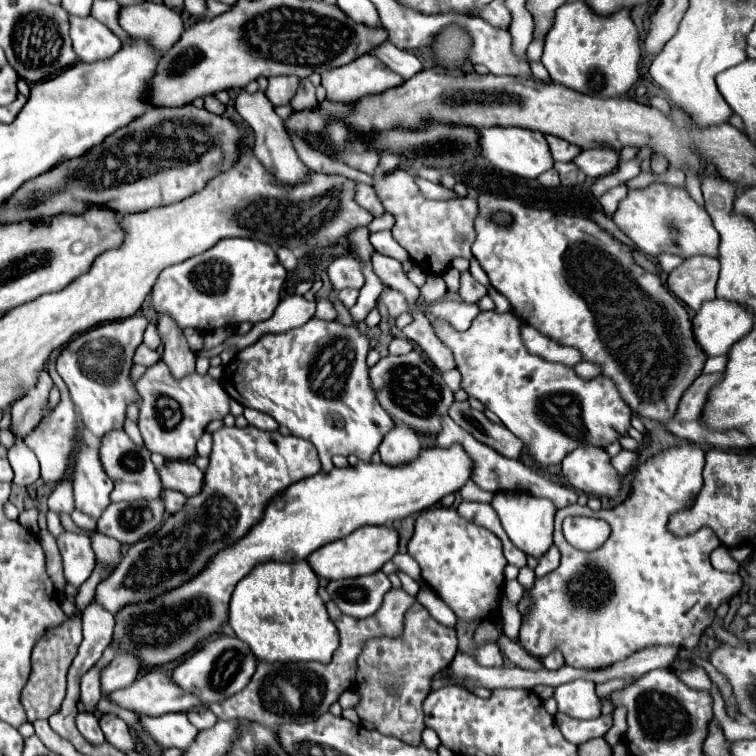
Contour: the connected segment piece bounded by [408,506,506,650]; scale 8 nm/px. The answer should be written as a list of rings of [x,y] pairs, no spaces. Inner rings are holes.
[[[432,506],[428,510],[422,510],[416,518],[414,536],[408,542],[408,554],[420,564],[424,582],[428,582],[460,618],[460,624],[456,628],[460,640],[458,648],[474,650],[472,632],[478,626],[476,620],[486,620],[492,616],[498,618],[494,604],[504,592],[506,560],[498,536],[492,536],[492,532],[480,528],[478,524],[462,520],[454,508]]]

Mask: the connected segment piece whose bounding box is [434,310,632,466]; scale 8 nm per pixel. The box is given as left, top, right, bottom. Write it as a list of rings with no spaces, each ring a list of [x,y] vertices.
[[[480,312],[472,326],[466,332],[454,330],[450,324],[444,320],[434,322],[434,330],[438,338],[452,350],[456,368],[462,374],[462,388],[468,392],[468,396],[478,398],[490,412],[494,412],[502,424],[518,436],[524,446],[528,448],[530,456],[540,464],[540,466],[552,466],[560,464],[568,452],[578,448],[580,444],[596,446],[596,448],[606,448],[610,442],[616,442],[622,438],[628,428],[630,428],[630,418],[632,412],[626,406],[626,402],[620,398],[616,386],[612,380],[606,376],[596,376],[592,380],[584,380],[576,376],[572,368],[564,368],[564,364],[548,362],[540,356],[530,354],[520,338],[520,318],[514,316],[512,312]]]

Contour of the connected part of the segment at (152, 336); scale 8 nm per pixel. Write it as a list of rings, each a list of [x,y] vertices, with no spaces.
[[[148,324],[146,332],[144,332],[144,344],[146,344],[148,348],[152,348],[152,350],[158,348],[158,344],[160,344],[160,336],[158,336],[158,330],[156,330],[154,324]]]

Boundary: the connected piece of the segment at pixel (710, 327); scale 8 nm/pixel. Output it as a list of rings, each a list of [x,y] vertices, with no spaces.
[[[708,300],[700,306],[694,320],[694,336],[700,348],[708,356],[726,354],[734,342],[744,338],[752,326],[752,312],[740,308],[740,304],[728,304],[728,300]]]

